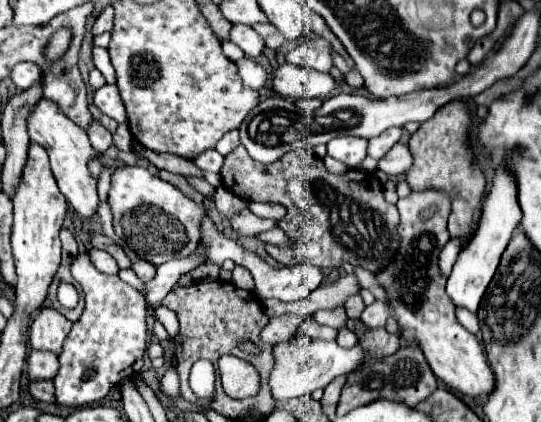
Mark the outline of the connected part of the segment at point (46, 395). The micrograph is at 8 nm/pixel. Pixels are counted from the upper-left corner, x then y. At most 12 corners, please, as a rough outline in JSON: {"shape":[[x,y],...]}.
{"shape":[[30,380],[28,390],[36,400],[52,402],[52,380]]}

